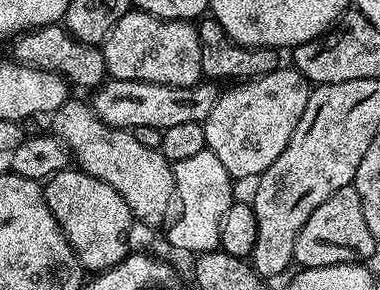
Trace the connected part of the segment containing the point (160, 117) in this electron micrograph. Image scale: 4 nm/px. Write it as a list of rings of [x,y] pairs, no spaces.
[[[111,78],[94,87],[89,105],[92,113],[106,126],[114,126],[116,130],[130,130],[133,126],[148,126],[165,131],[173,128],[173,124],[197,122],[202,124],[213,112],[213,104],[219,99],[220,87],[204,80],[190,90],[178,90],[172,86],[149,84]]]

